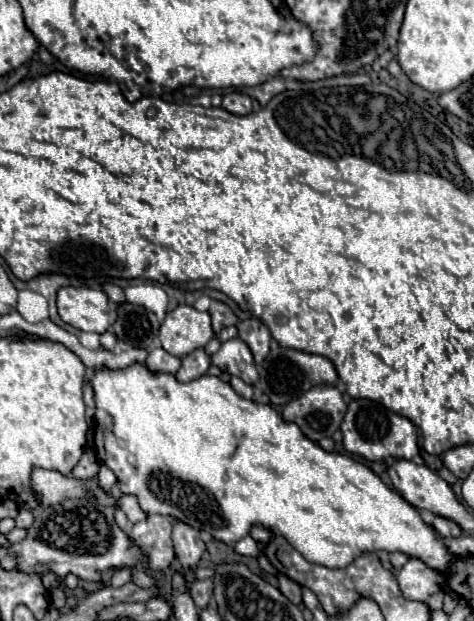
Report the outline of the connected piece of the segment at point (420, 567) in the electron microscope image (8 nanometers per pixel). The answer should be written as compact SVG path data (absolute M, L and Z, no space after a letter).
M409 559L403 565L397 573L397 583L403 597L409 601L425 601L429 595L443 589L443 577L419 559Z

